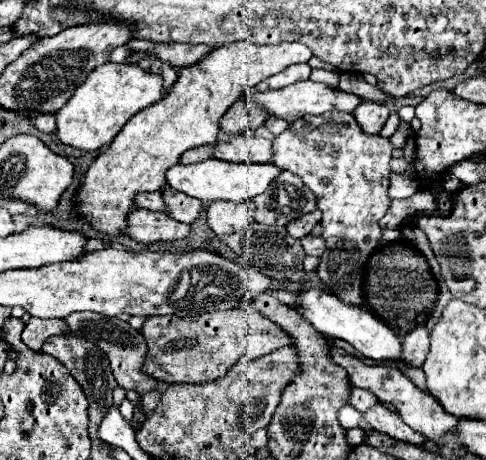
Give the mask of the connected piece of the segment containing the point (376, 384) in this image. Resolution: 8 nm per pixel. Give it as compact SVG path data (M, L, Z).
M332 348L332 358L336 364L340 364L342 368L346 368L348 376L350 376L350 384L352 386L358 386L358 388L364 388L364 390L370 390L380 402L388 402L392 404L402 420L414 428L416 432L424 434L426 438L430 440L438 440L440 436L452 432L456 428L456 424L460 422L458 416L450 416L448 412L444 412L444 406L430 396L430 392L424 392L420 390L406 374L402 374L400 370L396 368L386 368L386 366L368 366L364 364L358 356L352 356L348 352L344 352L342 348Z

